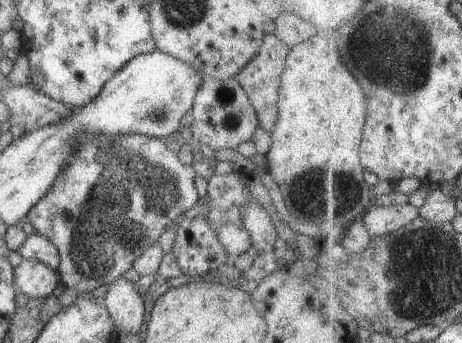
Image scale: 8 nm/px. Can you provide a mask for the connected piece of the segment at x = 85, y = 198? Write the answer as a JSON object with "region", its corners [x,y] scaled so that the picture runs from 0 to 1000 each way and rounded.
{"region":[[[273,391],[253,399],[201,399],[167,423],[167,440],[145,464],[145,487],[119,522],[115,545],[76,592],[54,641],[67,647],[80,679],[102,694],[128,735],[126,802],[132,828],[160,854],[201,848],[290,778],[288,764],[323,714],[335,714],[361,662],[387,647],[394,621],[422,603],[431,566],[416,481],[396,478],[383,446],[361,429],[355,405],[318,394]]]}

